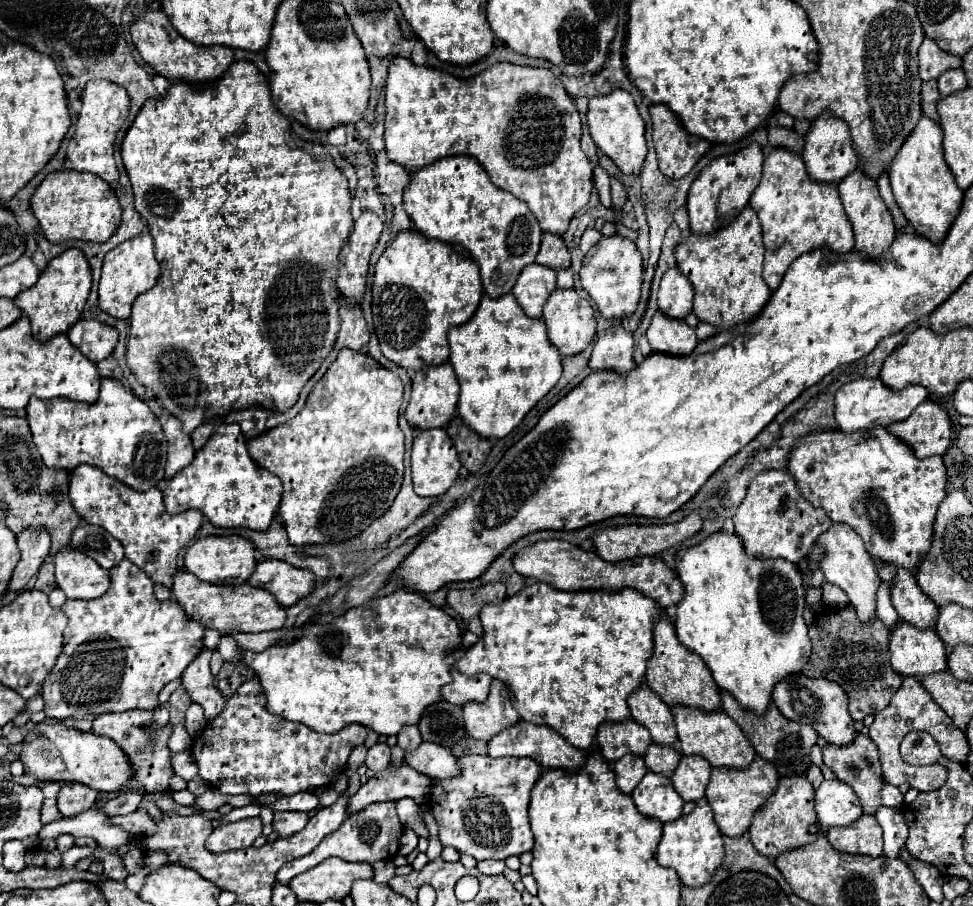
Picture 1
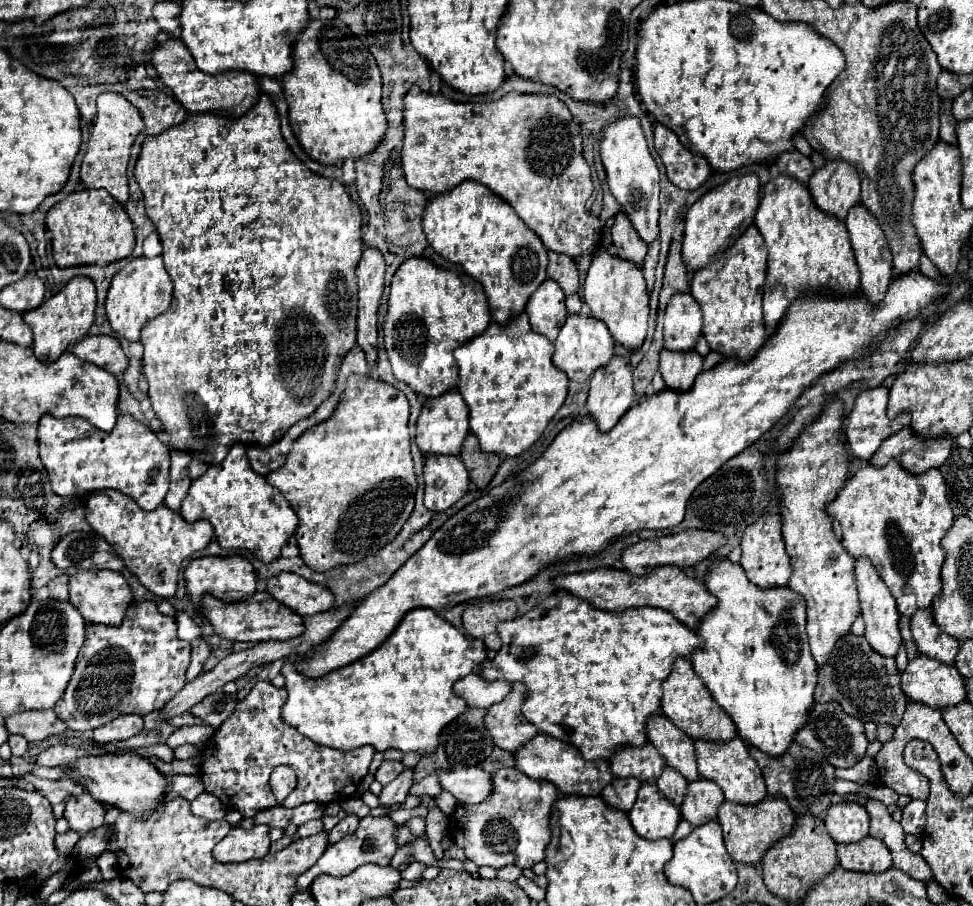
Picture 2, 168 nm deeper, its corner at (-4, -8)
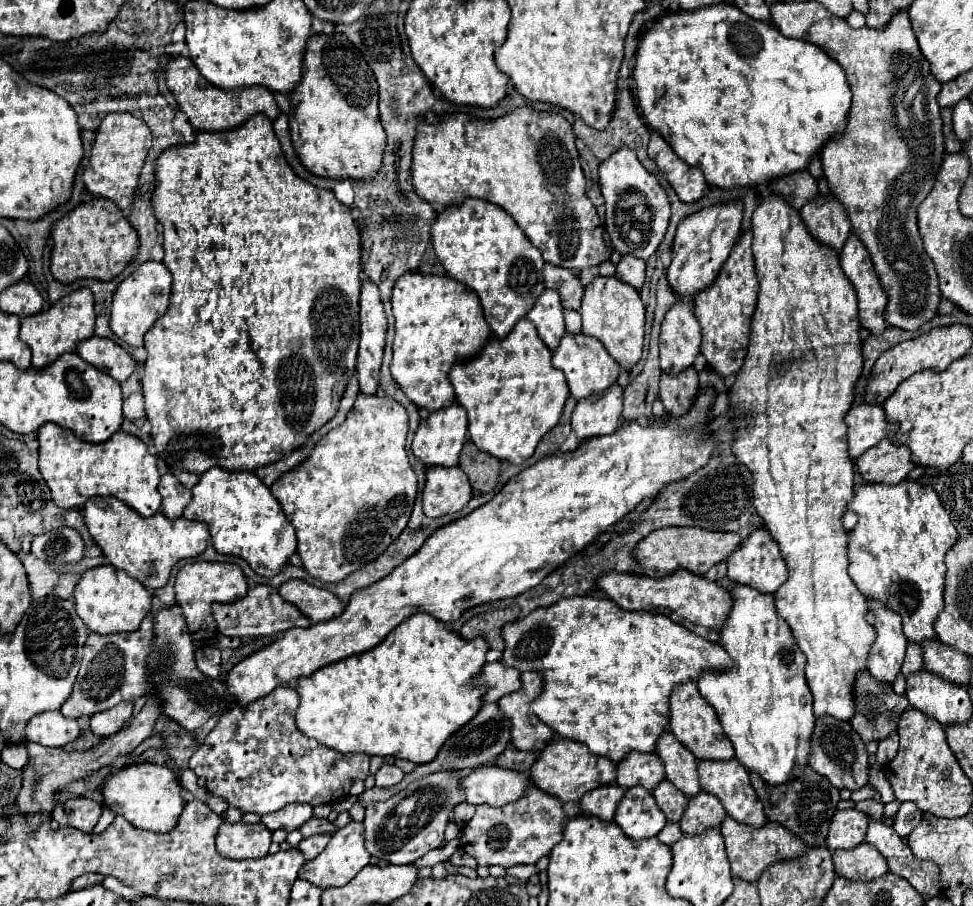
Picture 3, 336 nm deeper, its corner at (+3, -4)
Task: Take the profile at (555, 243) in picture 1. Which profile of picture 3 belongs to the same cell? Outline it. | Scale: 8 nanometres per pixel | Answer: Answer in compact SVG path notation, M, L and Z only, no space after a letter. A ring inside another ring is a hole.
M545 262L543 282L545 282L545 288L553 288L553 290L559 292L563 308L579 310L581 296L583 296L583 286L581 286L581 282L579 282L579 278L573 270L553 266L553 264Z

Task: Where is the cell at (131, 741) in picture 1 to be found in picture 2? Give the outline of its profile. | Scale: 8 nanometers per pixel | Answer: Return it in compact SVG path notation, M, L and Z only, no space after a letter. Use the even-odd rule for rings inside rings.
M136 714L118 716L116 720L100 726L94 730L94 742L108 744L108 742L120 742L126 740L142 730L142 718Z

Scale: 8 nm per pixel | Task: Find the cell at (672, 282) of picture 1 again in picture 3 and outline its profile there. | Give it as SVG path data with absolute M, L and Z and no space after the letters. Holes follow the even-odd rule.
M677 302L663 318L659 334L659 356L663 372L681 372L699 354L701 328L691 304Z

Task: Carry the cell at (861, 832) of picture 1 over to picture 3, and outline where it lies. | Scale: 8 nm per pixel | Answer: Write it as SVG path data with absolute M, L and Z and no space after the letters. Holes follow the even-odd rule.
M861 842L853 850L835 850L833 862L835 862L835 872L839 876L845 876L847 880L867 882L889 872L881 852L867 842Z

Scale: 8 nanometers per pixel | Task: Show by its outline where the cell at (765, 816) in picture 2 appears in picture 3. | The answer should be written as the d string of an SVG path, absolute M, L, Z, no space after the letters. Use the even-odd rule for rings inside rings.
M725 816L723 824L721 824L721 834L725 838L725 848L727 848L727 856L729 856L733 874L743 880L749 880L749 882L755 882L759 878L759 874L763 872L763 868L767 868L771 862L797 858L805 852L803 840L793 836L793 832L789 828L781 826L779 822L767 822L759 828L753 828L753 826L745 826L745 824Z

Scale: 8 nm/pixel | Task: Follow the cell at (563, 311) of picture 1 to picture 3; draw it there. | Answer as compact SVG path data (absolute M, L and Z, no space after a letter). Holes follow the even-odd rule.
M565 332L563 334L559 346L553 350L553 366L557 370L563 370L571 396L575 400L583 400L587 396L601 394L617 380L617 374L619 374L619 364L611 358L607 348L597 338L587 336L583 332L579 332L579 334Z

